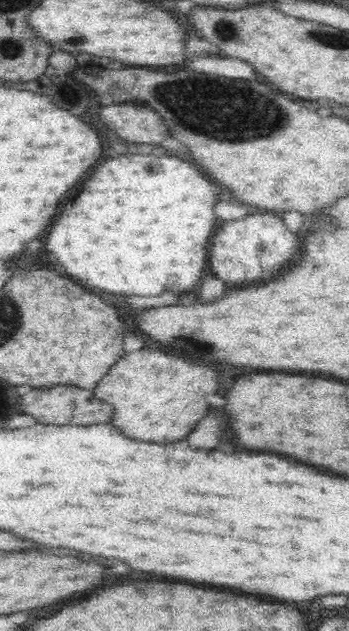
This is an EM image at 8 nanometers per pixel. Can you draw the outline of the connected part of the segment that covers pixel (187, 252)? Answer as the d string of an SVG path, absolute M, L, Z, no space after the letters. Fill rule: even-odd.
M132 154L132 156L112 158L112 160L106 160L106 162L98 164L96 170L92 172L92 176L84 182L78 196L64 204L64 208L60 212L62 218L58 222L54 222L54 226L52 226L50 234L48 234L48 240L46 240L46 248L60 258L66 274L70 274L80 284L90 284L90 286L96 286L100 290L114 292L114 294L126 294L126 296L130 296L130 294L160 296L162 292L174 292L178 296L178 294L184 294L186 290L196 288L196 284L200 284L200 280L204 276L204 268L206 268L206 260L208 260L208 238L212 236L212 232L216 228L214 204L218 200L220 200L220 186L216 186L214 182L204 178L202 172L194 164L190 164L186 160L180 160L176 156Z

